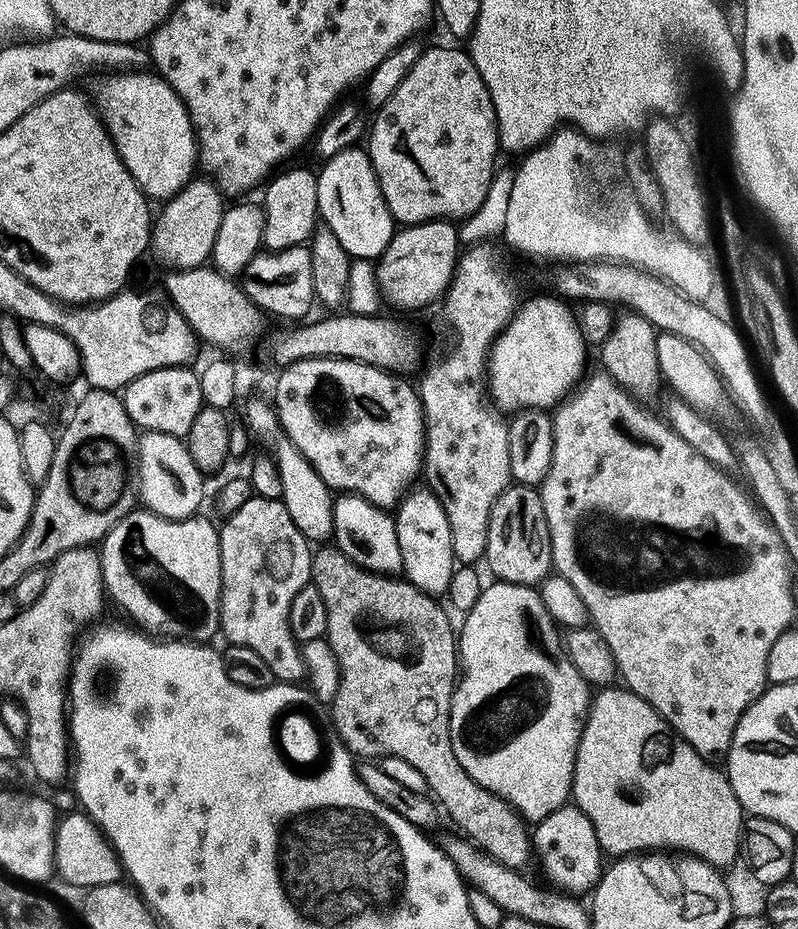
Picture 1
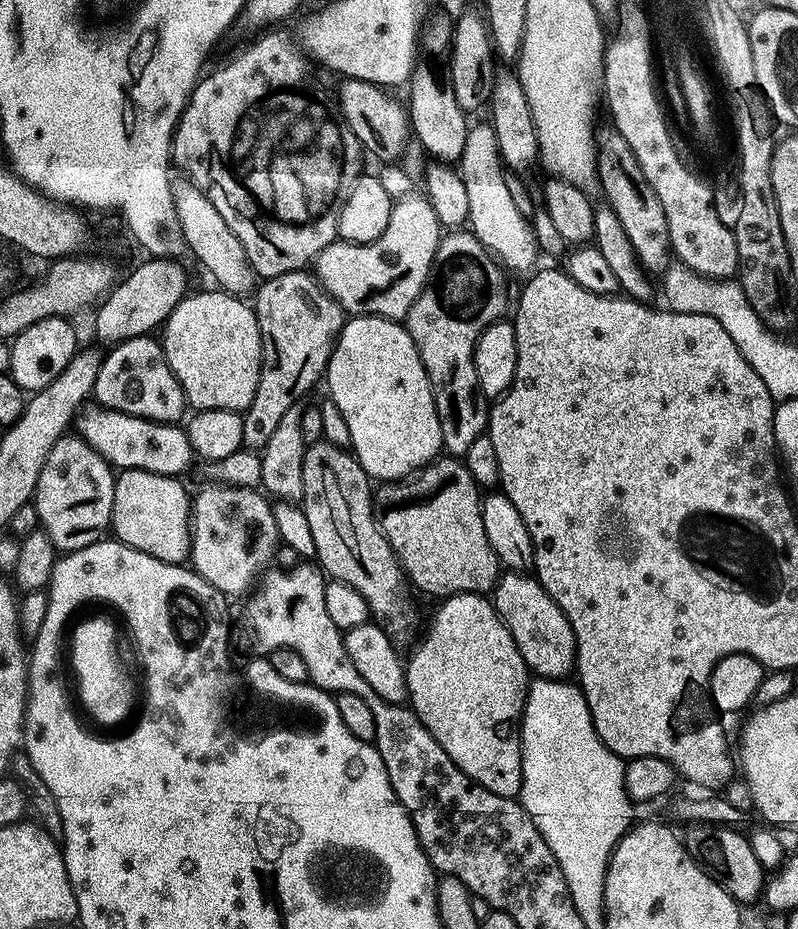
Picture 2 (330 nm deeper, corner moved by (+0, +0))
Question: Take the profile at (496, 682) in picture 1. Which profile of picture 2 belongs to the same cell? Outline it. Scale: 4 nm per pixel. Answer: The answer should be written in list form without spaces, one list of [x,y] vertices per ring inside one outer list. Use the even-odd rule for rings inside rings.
[[[457,592],[441,604],[428,637],[406,660],[410,707],[475,784],[499,796],[515,797],[520,790],[518,721],[530,669],[491,599],[478,592]]]

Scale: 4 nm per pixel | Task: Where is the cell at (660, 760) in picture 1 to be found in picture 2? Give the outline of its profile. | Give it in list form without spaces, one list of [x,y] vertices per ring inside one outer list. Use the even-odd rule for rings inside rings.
[[[505,571],[497,580],[490,599],[506,630],[514,638],[524,663],[537,677],[564,680],[573,675],[576,666],[576,635],[563,610],[552,601],[539,580],[528,574]]]

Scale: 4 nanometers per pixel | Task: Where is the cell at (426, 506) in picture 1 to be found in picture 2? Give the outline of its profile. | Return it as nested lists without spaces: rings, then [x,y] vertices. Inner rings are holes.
[[[363,314],[345,319],[334,341],[332,357],[328,360],[326,384],[327,380],[327,395],[338,406],[338,410],[342,410],[342,418],[346,418],[346,427],[352,439],[351,451],[373,481],[403,481],[419,473],[441,455],[444,439],[442,426],[438,422],[434,386],[428,381],[418,346],[414,346],[414,338],[410,338],[407,327],[401,321]]]

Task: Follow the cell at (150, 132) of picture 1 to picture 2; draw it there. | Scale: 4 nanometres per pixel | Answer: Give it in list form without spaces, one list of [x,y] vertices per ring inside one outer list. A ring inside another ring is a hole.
[[[187,178],[176,180],[171,185],[172,201],[178,214],[178,222],[182,224],[182,234],[188,243],[189,253],[216,279],[217,289],[229,292],[231,296],[241,298],[255,293],[258,277],[252,263],[246,258],[246,250],[242,250],[242,242],[226,226],[222,214],[214,210],[214,202],[210,202],[207,194]]]

